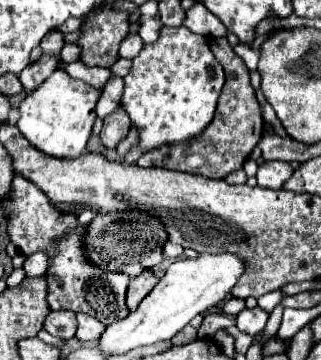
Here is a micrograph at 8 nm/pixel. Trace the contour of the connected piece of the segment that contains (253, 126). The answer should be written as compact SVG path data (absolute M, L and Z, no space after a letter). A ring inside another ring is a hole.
M225 37L213 39L211 41L211 51L215 55L215 59L223 65L225 69L225 85L223 91L219 95L219 103L217 103L217 111L215 111L215 119L209 123L209 127L203 131L203 135L199 139L181 143L181 145L171 145L171 147L161 147L155 151L145 153L139 159L139 167L161 167L161 169L171 169L171 171L185 171L185 173L197 173L209 179L225 179L225 175L229 175L235 169L241 169L243 163L247 161L249 153L253 151L253 147L259 143L261 135L263 135L263 117L261 117L261 109L259 103L255 99L255 91L249 83L249 69L245 67L245 63L233 53L229 41ZM199 153L205 157L205 165L193 169L185 163L187 155Z

